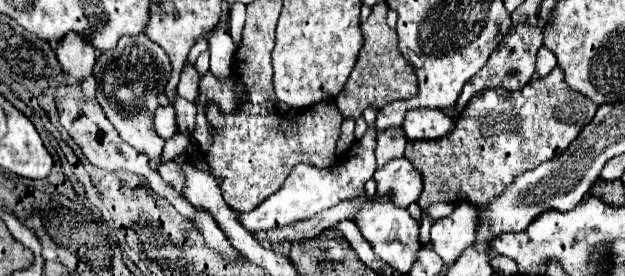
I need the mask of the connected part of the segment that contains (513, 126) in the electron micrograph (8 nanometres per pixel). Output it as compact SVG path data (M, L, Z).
M558 66L546 78L528 82L524 86L524 90L518 90L518 92L510 92L506 88L478 92L464 108L460 122L456 124L456 128L452 130L450 136L440 138L440 140L418 140L418 142L408 144L404 156L422 174L422 182L424 182L418 204L428 208L430 204L436 204L436 202L468 200L468 202L476 202L484 208L494 198L498 198L504 192L504 188L508 188L516 180L516 176L532 170L532 168L540 166L542 162L548 162L554 156L558 156L560 152L564 152L564 148L568 148L568 144L572 144L572 140L580 134L580 128L584 124L588 124L588 120L592 120L592 116L596 114L596 108L598 106L594 102L590 102L586 96L582 96L566 86L564 74Z

